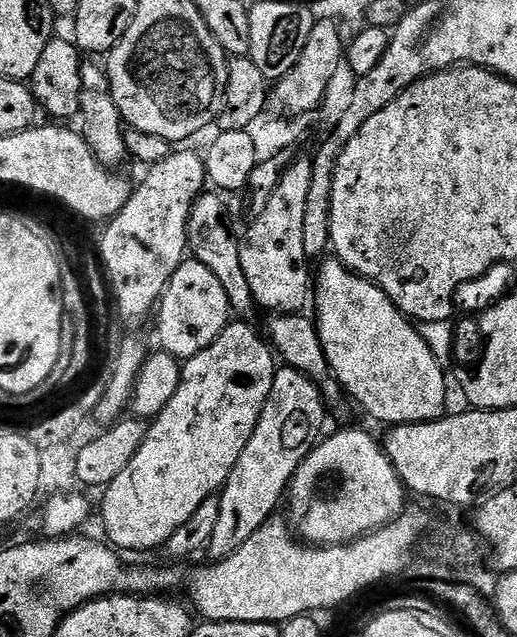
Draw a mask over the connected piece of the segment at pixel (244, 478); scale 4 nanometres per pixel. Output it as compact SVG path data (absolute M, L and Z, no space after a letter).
M287 365L275 369L272 392L268 392L256 432L252 432L252 440L248 440L244 452L240 452L236 468L232 468L217 495L220 500L220 520L216 524L216 532L212 532L208 547L210 562L219 562L232 556L232 552L236 552L236 548L240 548L248 536L255 534L267 520L275 517L277 510L274 509L281 502L283 505L295 472L323 433L321 430L326 422L326 409L326 399L307 374Z

